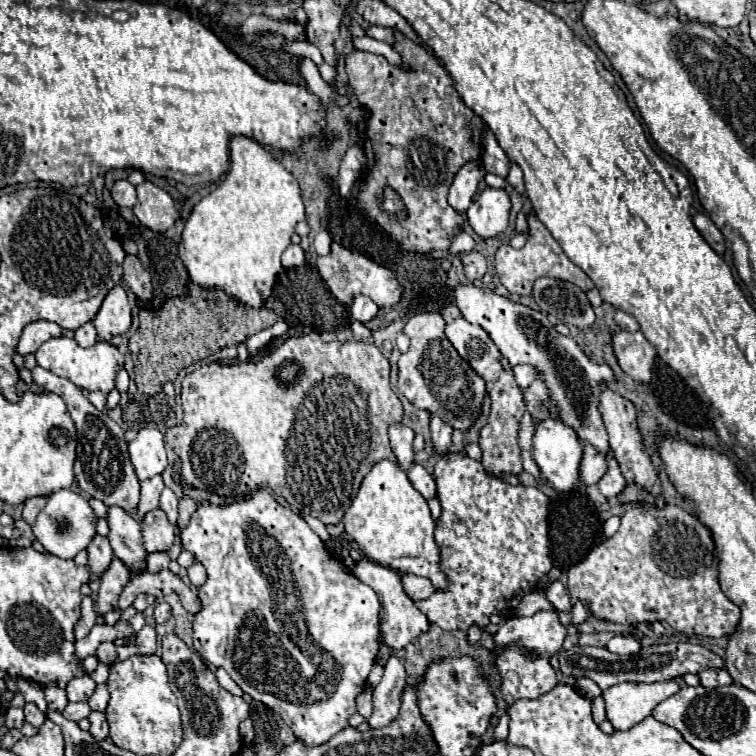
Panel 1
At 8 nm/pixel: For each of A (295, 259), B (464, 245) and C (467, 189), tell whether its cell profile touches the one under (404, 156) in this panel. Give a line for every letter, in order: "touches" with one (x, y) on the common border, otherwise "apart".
A: apart
B: touches (453, 238)
C: touches (451, 184)

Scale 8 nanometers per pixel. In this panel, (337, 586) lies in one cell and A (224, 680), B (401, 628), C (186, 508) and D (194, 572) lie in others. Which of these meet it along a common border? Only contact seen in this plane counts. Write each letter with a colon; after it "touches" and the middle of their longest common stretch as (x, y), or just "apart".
A: touches (231, 678)
B: touches (377, 597)
C: touches (190, 517)
D: touches (204, 572)

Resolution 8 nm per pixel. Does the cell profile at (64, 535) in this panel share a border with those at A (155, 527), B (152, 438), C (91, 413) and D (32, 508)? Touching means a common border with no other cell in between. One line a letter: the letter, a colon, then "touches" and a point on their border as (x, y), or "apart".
A: apart
B: apart
C: touches (82, 492)
D: touches (40, 511)

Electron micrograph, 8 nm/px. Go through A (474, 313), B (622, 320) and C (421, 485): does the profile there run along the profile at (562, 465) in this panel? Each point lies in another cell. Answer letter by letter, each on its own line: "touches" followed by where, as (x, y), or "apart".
A: touches (572, 428)
B: apart
C: apart

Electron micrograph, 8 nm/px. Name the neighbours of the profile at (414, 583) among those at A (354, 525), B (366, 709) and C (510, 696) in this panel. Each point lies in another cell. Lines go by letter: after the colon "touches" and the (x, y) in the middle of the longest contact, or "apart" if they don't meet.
A: touches (423, 577)
B: apart
C: apart

